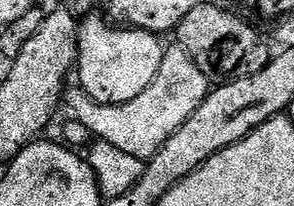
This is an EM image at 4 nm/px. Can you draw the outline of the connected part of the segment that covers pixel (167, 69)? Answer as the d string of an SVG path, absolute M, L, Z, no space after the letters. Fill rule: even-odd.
M182 54L164 55L153 82L129 103L112 107L112 149L137 162L146 162L193 114L207 96L211 85Z

